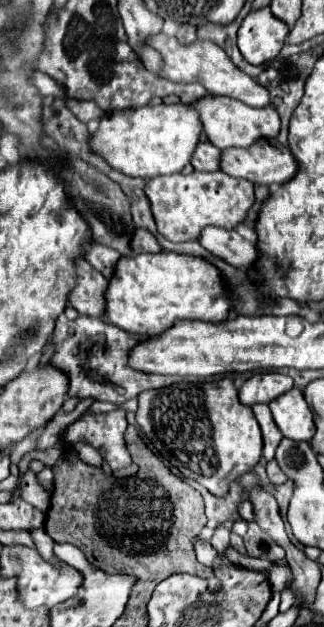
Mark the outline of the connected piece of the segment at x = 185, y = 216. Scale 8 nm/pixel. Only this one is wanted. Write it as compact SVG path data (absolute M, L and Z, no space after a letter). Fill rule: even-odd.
M221 170L155 176L145 184L145 196L151 204L155 224L159 224L159 234L171 242L197 240L205 226L233 230L243 222L255 202L253 184L249 180L227 176Z

